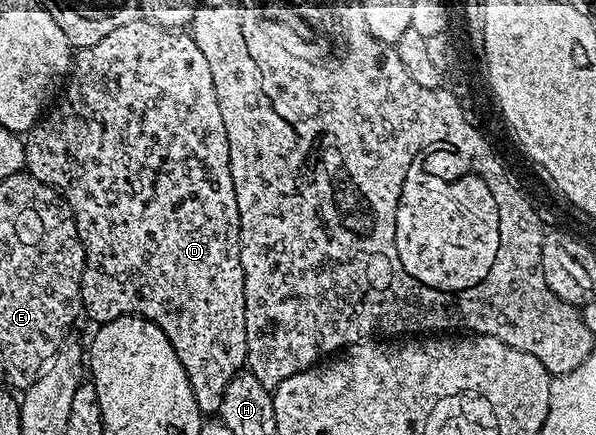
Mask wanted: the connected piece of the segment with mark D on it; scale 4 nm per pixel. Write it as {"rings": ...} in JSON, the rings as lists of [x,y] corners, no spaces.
{"rings":[[[139,18],[132,22],[124,22],[124,26],[119,26],[116,30],[112,30],[112,34],[107,34],[104,38],[100,38],[100,42],[96,42],[96,46],[88,46],[87,48],[77,49],[73,53],[68,79],[65,81],[64,87],[61,89],[62,101],[58,104],[58,109],[47,111],[38,123],[30,127],[30,131],[25,133],[25,171],[30,173],[32,178],[36,178],[40,182],[44,182],[48,187],[56,189],[58,195],[66,201],[67,208],[70,209],[74,225],[78,231],[80,242],[84,246],[84,254],[86,255],[86,265],[82,271],[82,303],[80,305],[84,316],[90,320],[95,320],[95,325],[101,326],[112,322],[116,318],[124,315],[142,316],[145,320],[151,320],[156,326],[160,326],[160,330],[164,332],[168,338],[168,342],[172,344],[172,350],[176,350],[176,358],[180,358],[180,366],[184,366],[188,382],[192,386],[192,394],[198,403],[198,409],[203,414],[217,414],[220,410],[220,402],[224,398],[224,390],[228,386],[231,378],[238,375],[239,372],[246,368],[246,351],[248,350],[248,342],[246,341],[246,303],[244,302],[244,270],[240,262],[240,218],[236,210],[236,190],[232,186],[232,174],[230,173],[230,163],[228,162],[228,134],[224,134],[224,118],[220,118],[220,102],[216,102],[216,86],[212,86],[212,70],[208,66],[204,54],[200,51],[200,46],[196,46],[193,36],[186,30],[175,30],[165,28],[159,24],[153,24],[151,20]]]}

